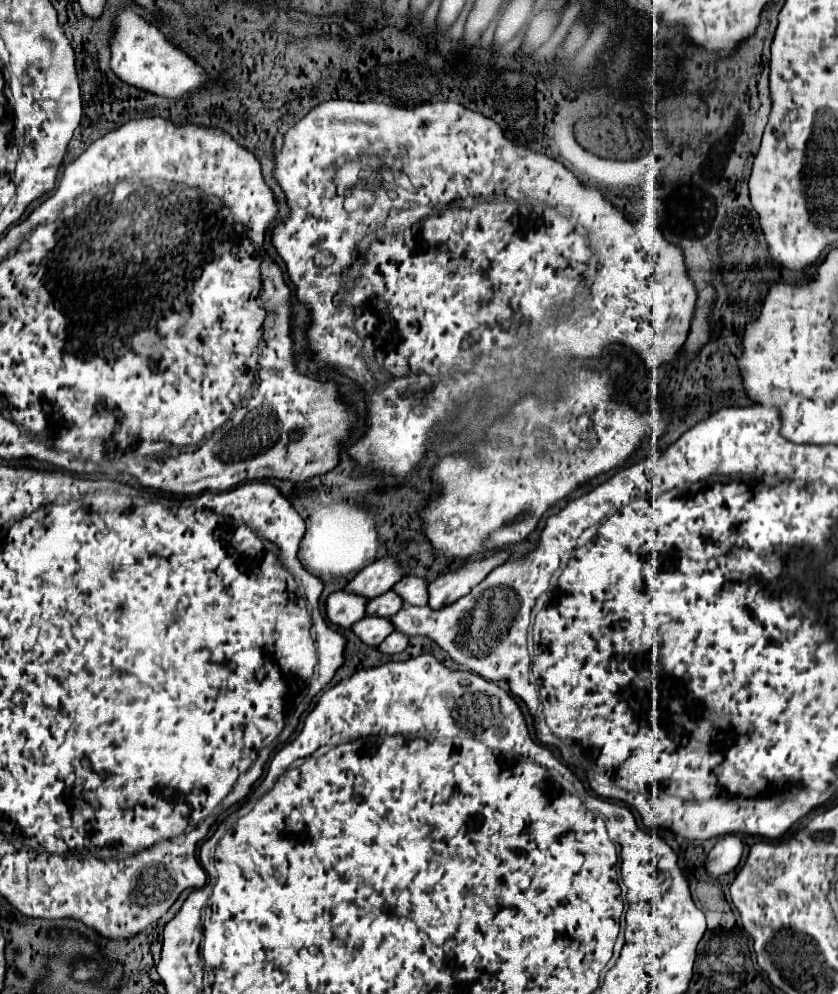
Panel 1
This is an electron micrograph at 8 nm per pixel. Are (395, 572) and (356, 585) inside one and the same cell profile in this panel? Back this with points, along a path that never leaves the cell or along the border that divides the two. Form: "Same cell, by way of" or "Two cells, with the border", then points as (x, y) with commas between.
Same cell, by way of (373, 591), (361, 590)

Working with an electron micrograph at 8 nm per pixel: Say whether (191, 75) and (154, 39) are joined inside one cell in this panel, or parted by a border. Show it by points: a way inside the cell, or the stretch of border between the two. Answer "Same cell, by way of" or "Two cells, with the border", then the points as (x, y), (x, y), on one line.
Same cell, by way of (185, 76)

